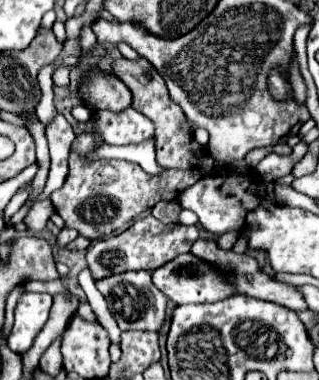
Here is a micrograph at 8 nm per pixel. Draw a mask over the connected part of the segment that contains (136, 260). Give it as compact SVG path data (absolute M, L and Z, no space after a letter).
M145 215L145 217L137 219L121 235L95 241L87 249L87 265L89 265L95 281L117 275L117 273L125 273L125 271L137 271L137 269L155 271L157 267L165 265L167 261L175 259L177 255L187 253L191 249L191 245L197 241L197 237L199 237L197 225L191 225L191 227L165 225L165 223L157 221L153 215Z

